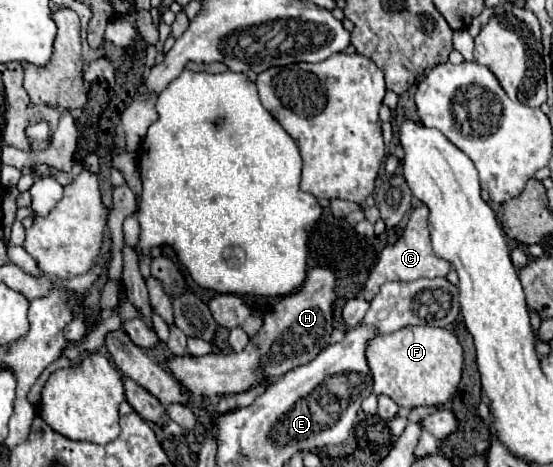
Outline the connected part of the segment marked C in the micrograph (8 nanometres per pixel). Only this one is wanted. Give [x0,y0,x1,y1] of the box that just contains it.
[362,205,450,301]

